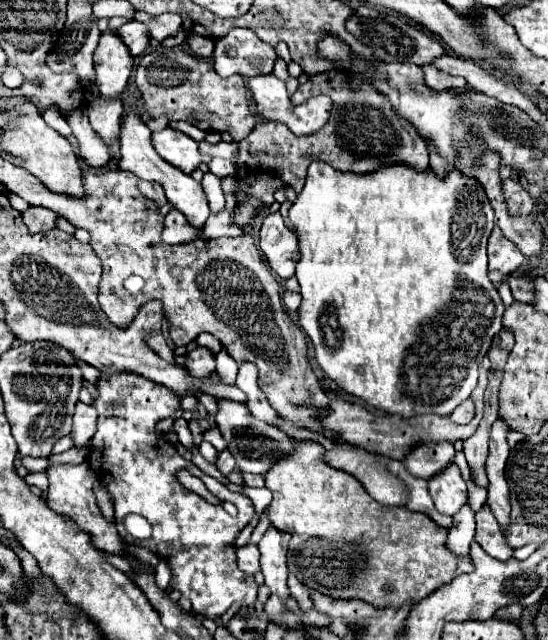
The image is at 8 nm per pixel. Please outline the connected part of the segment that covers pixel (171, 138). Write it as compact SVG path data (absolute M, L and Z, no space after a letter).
M171 128L155 132L153 146L165 162L177 166L185 174L191 174L203 162L203 154L199 152L199 144L195 140L191 140L187 134L171 130Z

